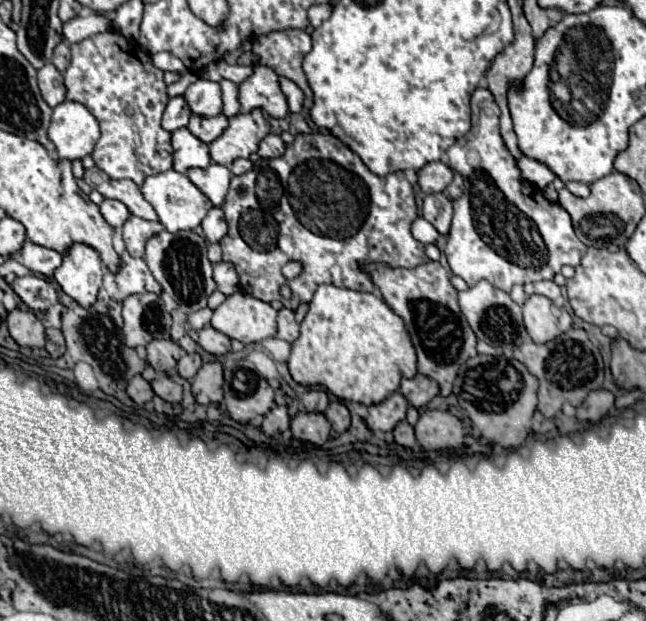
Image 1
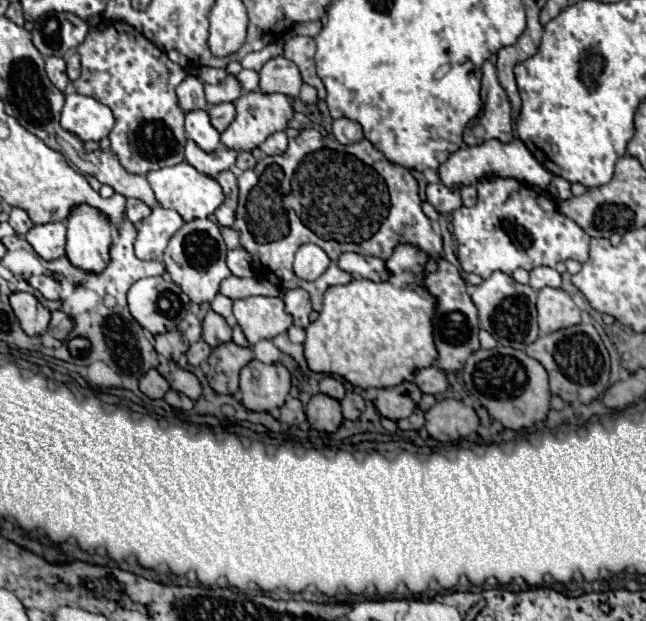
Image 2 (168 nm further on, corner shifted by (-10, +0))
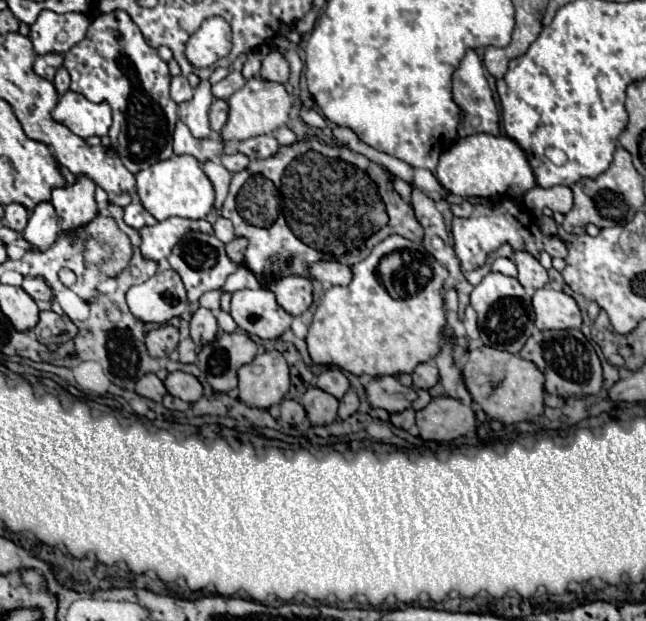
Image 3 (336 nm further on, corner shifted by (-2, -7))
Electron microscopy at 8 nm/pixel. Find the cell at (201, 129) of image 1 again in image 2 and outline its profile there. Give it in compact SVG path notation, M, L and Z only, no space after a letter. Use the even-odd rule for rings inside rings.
M218 103L218 105L212 105L210 107L210 123L216 127L216 131L224 131L232 119L236 115L236 109L234 109L234 103Z

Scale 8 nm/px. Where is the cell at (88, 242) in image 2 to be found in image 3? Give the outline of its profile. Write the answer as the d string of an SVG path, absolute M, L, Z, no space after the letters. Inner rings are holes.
M78 176L78 182L66 188L56 188L52 192L52 206L56 208L58 222L64 232L74 234L76 228L86 226L96 214L96 200L94 200L94 182Z

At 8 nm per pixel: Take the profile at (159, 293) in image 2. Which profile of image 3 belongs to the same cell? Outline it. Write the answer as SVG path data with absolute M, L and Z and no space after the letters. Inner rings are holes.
M160 270L148 282L132 286L126 302L140 322L154 324L166 324L188 310L184 284L174 270Z

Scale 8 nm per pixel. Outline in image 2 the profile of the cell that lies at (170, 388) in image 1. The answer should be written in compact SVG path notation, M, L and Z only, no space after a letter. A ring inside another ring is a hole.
M172 369L166 379L168 379L168 383L170 383L170 387L174 391L184 393L192 401L196 401L200 397L200 393L202 393L202 385L200 385L198 377L194 373L186 371L186 369Z

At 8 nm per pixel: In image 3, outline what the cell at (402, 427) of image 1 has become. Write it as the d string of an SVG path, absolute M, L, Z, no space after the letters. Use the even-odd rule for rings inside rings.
M404 410L400 414L392 414L390 416L390 422L396 426L396 428L404 428L404 430L410 430L414 426L414 410Z

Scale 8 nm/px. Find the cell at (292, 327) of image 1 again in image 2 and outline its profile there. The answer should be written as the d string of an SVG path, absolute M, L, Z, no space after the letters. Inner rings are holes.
M296 287L296 289L286 289L282 291L282 301L286 305L286 311L294 317L294 325L298 327L308 327L308 315L312 311L312 303L310 297L304 289Z

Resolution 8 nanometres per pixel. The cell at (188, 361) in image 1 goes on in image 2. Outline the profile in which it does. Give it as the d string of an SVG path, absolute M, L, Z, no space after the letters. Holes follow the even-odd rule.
M200 339L200 341L192 343L192 345L190 345L190 349L188 349L188 353L186 353L188 363L190 363L190 365L200 365L202 361L206 361L206 359L208 359L210 351L212 351L212 349L208 347L208 343L204 343L204 339Z

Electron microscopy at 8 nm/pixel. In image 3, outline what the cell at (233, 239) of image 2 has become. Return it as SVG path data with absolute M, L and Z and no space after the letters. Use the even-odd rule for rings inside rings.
M218 218L216 224L214 224L214 236L218 240L222 240L224 244L232 242L234 240L234 228L232 228L232 222L228 222L228 218Z

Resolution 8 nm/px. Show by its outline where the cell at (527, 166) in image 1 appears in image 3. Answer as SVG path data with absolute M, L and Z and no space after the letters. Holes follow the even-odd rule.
M472 134L468 138L458 138L450 150L440 156L436 178L440 180L442 188L448 194L462 196L462 198L506 198L506 196L524 196L528 190L536 186L536 178L524 152L516 142L506 136L492 136L492 134Z

